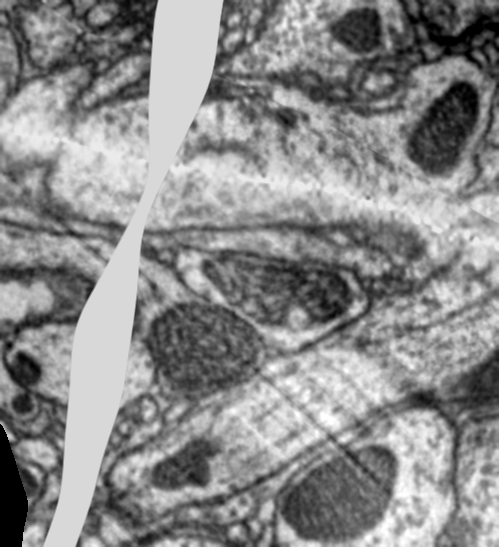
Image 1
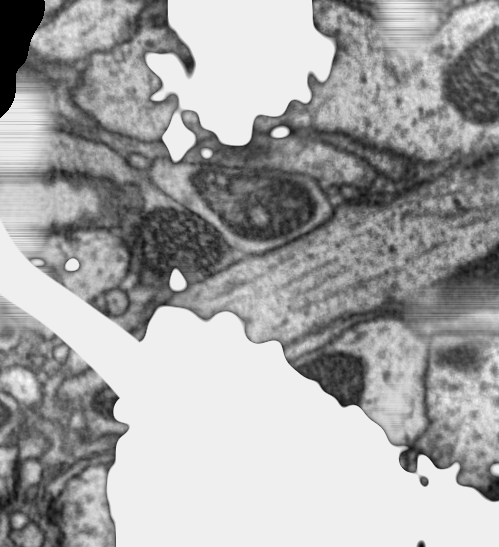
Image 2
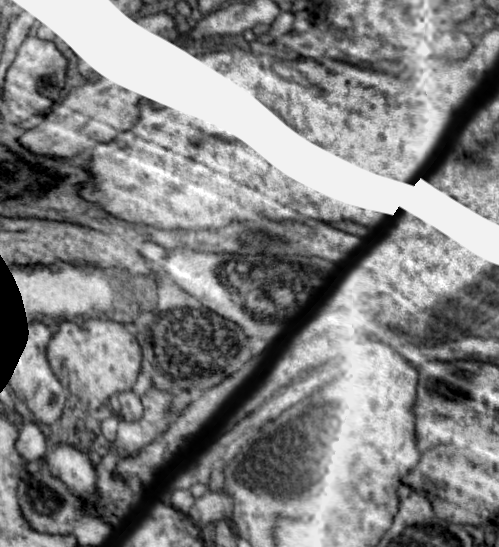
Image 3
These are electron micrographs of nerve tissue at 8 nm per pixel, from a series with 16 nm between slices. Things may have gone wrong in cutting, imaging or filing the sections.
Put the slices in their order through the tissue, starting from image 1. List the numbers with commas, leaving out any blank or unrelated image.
1, 2, 3

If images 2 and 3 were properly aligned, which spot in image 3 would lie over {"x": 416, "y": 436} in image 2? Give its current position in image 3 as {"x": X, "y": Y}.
{"x": 408, "y": 470}

